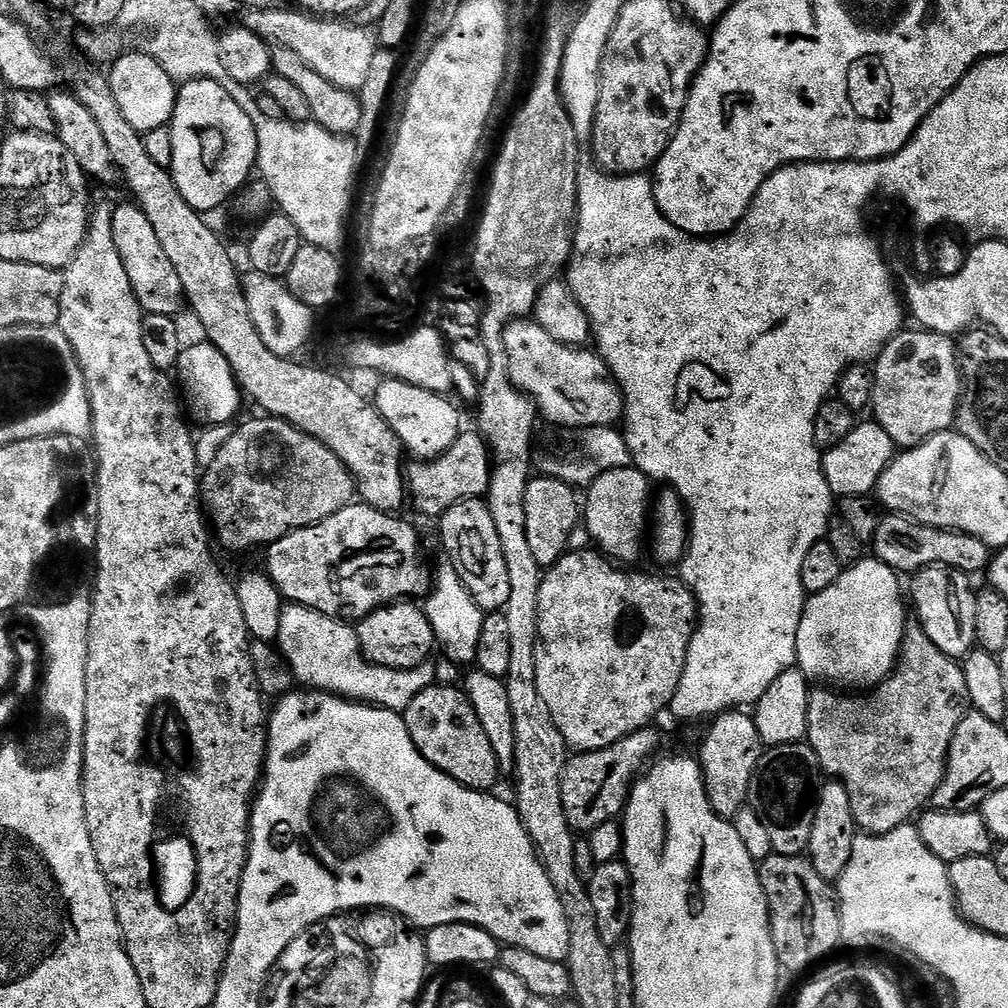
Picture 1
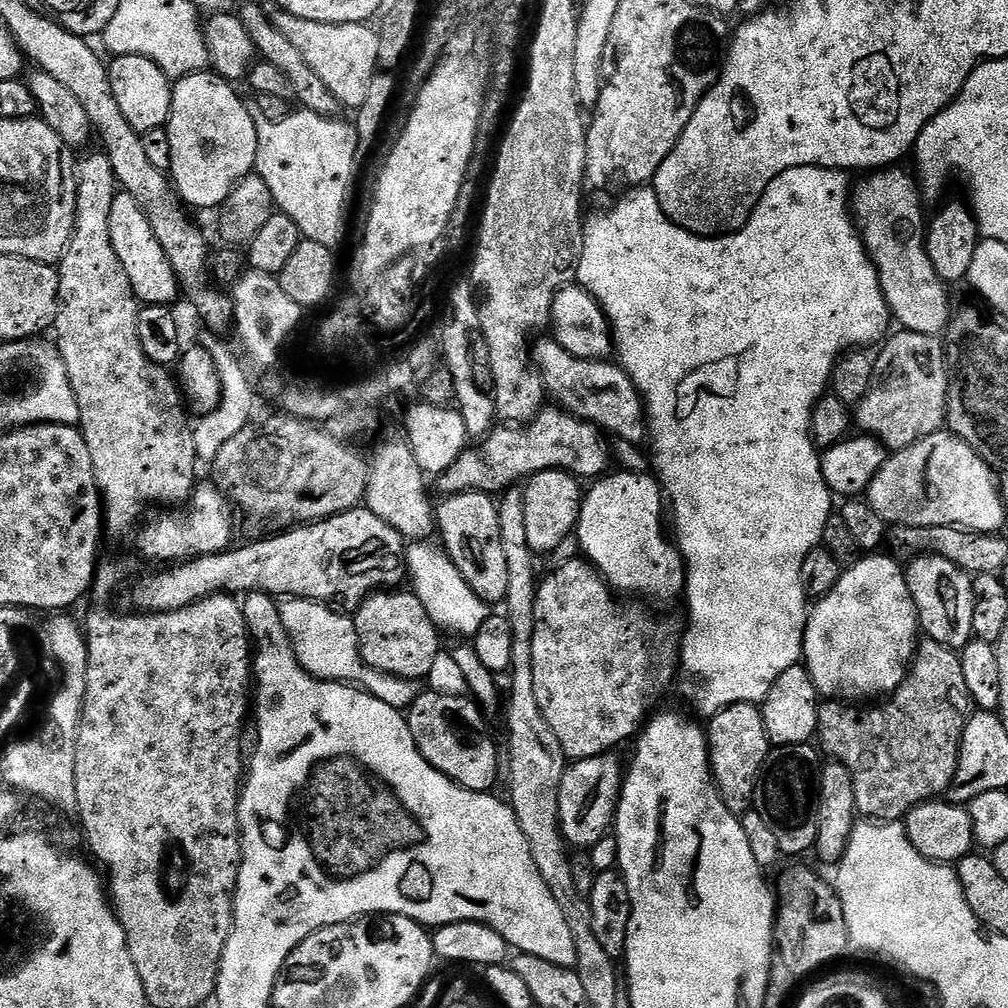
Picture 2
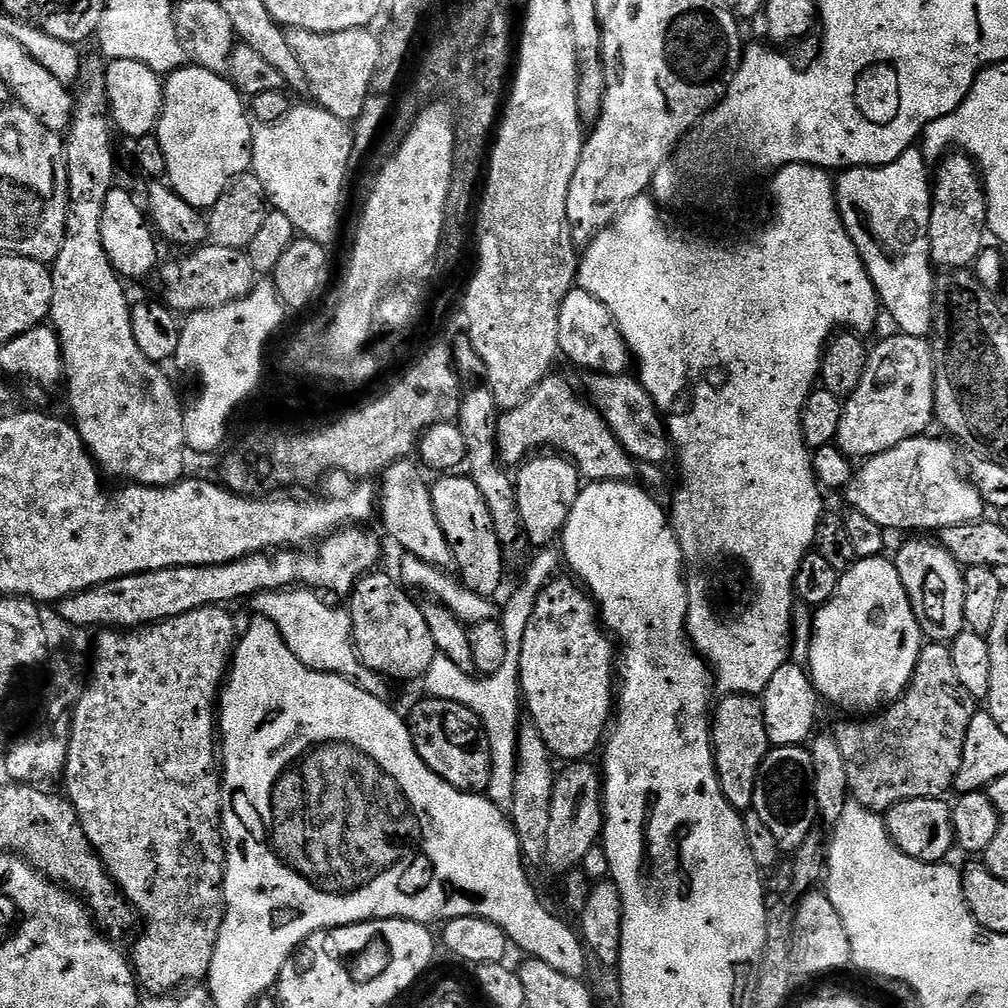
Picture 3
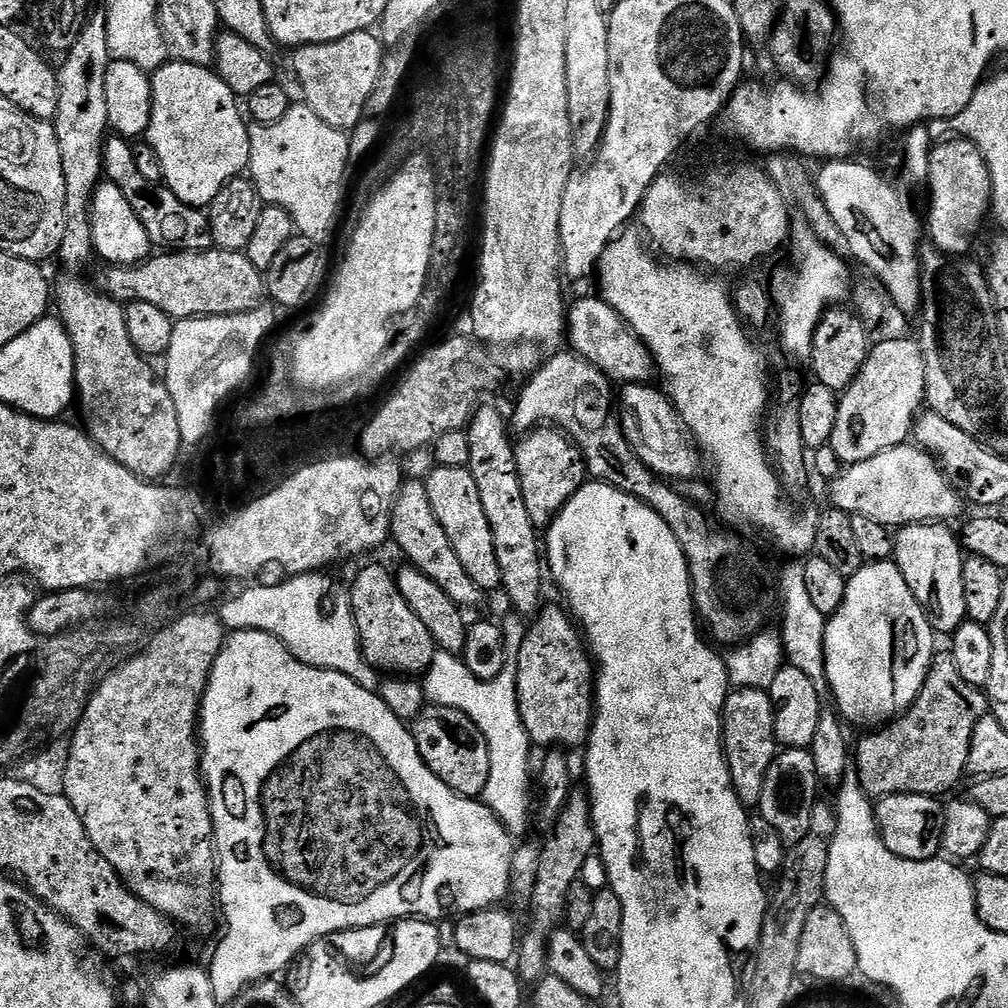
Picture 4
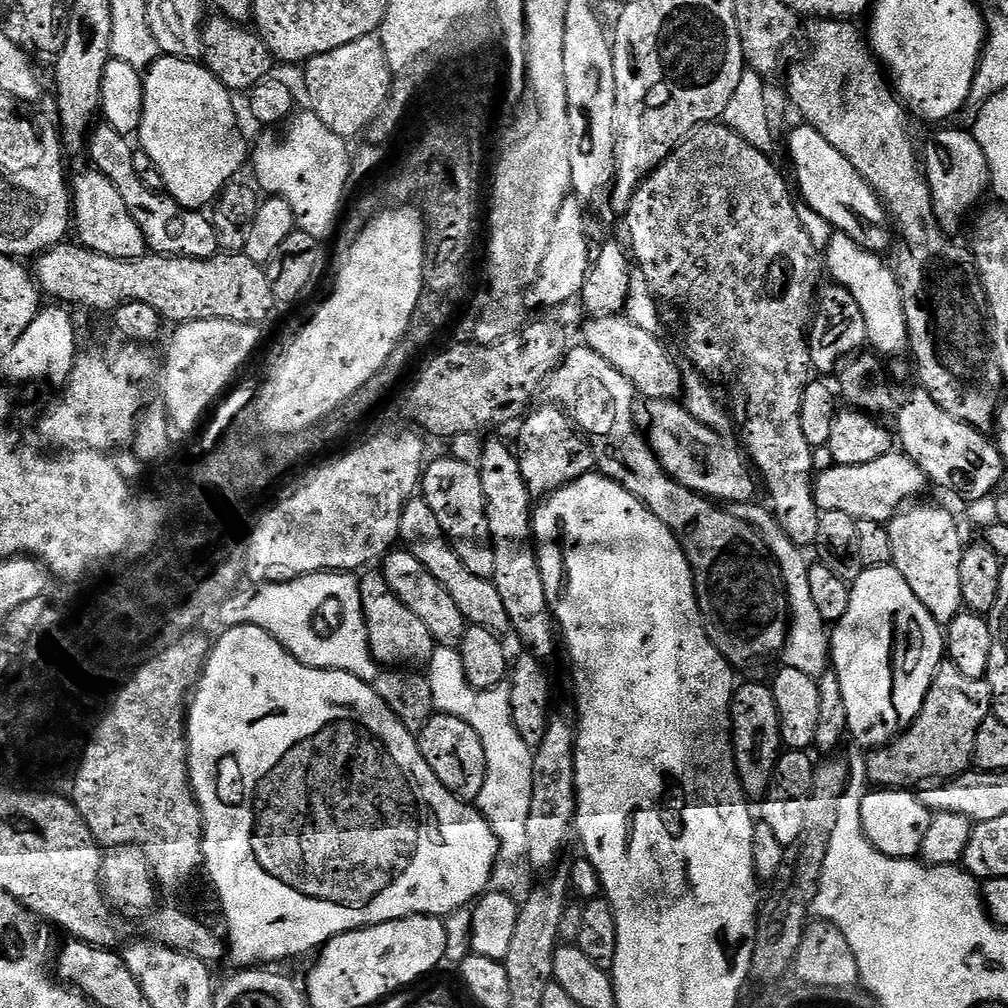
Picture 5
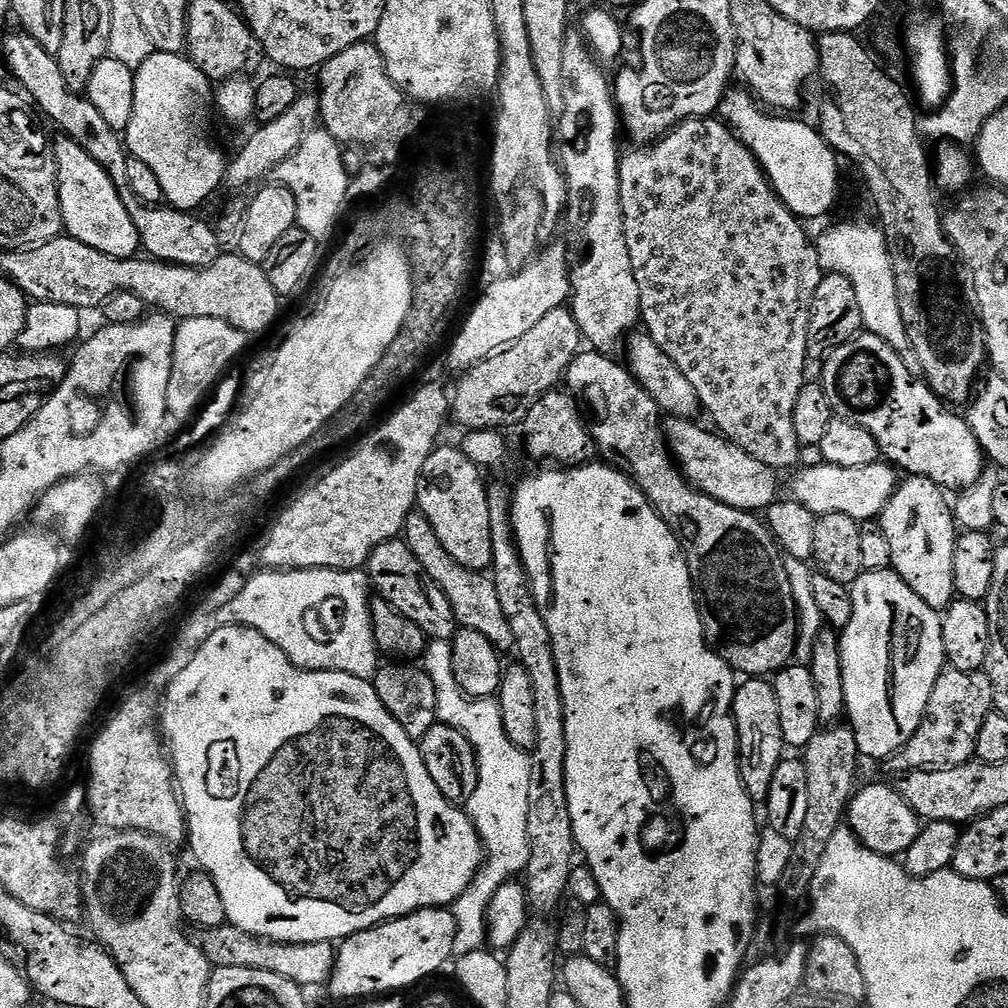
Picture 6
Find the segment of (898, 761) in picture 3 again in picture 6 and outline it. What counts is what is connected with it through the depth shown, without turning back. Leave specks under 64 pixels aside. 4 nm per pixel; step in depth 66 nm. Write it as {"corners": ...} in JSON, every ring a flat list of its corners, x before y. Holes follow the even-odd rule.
{"corners":[[948,666,941,672,934,690,930,694,928,709,924,712,918,730,906,742,890,765,896,774,909,772,937,772,943,768,953,768,969,763,976,755,978,734,982,731,982,722,994,710,992,687,987,671,963,672]]}

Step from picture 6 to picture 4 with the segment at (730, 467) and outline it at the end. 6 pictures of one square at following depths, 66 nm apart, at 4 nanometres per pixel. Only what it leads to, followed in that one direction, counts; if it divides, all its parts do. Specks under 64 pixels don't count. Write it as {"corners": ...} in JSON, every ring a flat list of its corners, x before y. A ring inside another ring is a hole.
{"corners":[[651,383,626,384,619,389,618,415,626,440,638,458,642,458,645,466,656,476,669,482,692,480,700,472,702,453,682,418,676,413,672,401,659,387,652,387]]}

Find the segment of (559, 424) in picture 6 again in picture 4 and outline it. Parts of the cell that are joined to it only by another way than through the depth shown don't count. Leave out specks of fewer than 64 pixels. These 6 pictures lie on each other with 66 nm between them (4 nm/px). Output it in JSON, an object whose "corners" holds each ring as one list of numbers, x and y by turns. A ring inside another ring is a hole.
{"corners":[[541,426,532,429,523,437,524,440,515,445,518,462,518,482,522,482,522,498,526,501,526,510,530,514,530,522,534,522,537,530,547,529,552,519,566,506,574,493,586,482,586,465,584,454,575,440,567,432,561,432,555,426]]}

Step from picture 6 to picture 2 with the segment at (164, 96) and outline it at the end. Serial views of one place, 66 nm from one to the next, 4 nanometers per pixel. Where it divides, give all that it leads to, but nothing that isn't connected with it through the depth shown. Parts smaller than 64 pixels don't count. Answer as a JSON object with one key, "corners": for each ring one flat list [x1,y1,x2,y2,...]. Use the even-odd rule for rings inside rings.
{"corners":[[215,71,196,72,175,81,172,90,172,115,166,125,170,134,172,170,170,179,183,203,196,208,219,209,240,180,254,172,258,154,258,130,250,118,248,104,240,101,233,85]]}

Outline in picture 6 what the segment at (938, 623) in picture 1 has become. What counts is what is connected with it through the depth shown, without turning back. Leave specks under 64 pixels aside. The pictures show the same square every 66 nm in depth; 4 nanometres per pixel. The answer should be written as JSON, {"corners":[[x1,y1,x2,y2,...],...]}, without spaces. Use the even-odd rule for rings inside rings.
{"corners":[[908,476,905,481,878,517,890,542,891,571,899,574,926,606,943,610,956,596,954,550,958,523,950,504,948,508,945,489,933,484,927,476]]}

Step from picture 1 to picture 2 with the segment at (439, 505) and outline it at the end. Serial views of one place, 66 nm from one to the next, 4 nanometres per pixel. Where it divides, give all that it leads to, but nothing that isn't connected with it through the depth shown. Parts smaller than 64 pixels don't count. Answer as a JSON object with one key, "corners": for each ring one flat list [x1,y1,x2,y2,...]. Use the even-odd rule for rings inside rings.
{"corners":[[545,406,533,420,523,426,500,427,483,441,484,449,475,446,465,448,458,460,438,477,444,496,453,496,459,492,500,494,517,482,533,476,535,472,551,468,570,472,577,478,600,478,609,471,610,444,604,441,605,433,589,420,578,418,565,408]]}

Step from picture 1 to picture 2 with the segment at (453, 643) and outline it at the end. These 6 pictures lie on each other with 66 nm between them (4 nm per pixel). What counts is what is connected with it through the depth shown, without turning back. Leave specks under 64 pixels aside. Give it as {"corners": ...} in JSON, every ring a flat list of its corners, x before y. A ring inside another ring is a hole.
{"corners":[[431,539,417,540,406,548,406,572,412,576,411,591,416,594,425,606,427,614,439,628,441,633,453,632,456,638,474,638,478,630,482,630,482,622,490,614,490,606,462,578,458,566,444,551,439,543,432,544]]}

